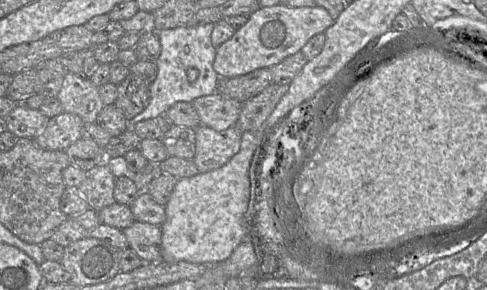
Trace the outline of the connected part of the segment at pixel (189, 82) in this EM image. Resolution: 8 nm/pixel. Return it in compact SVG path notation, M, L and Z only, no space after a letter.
M215 23L156 31L161 44L161 53L156 60L157 76L150 84L150 102L148 106L129 121L129 127L140 121L165 115L177 102L192 102L195 99L211 95L218 90L219 75L213 68L216 47L211 40Z

